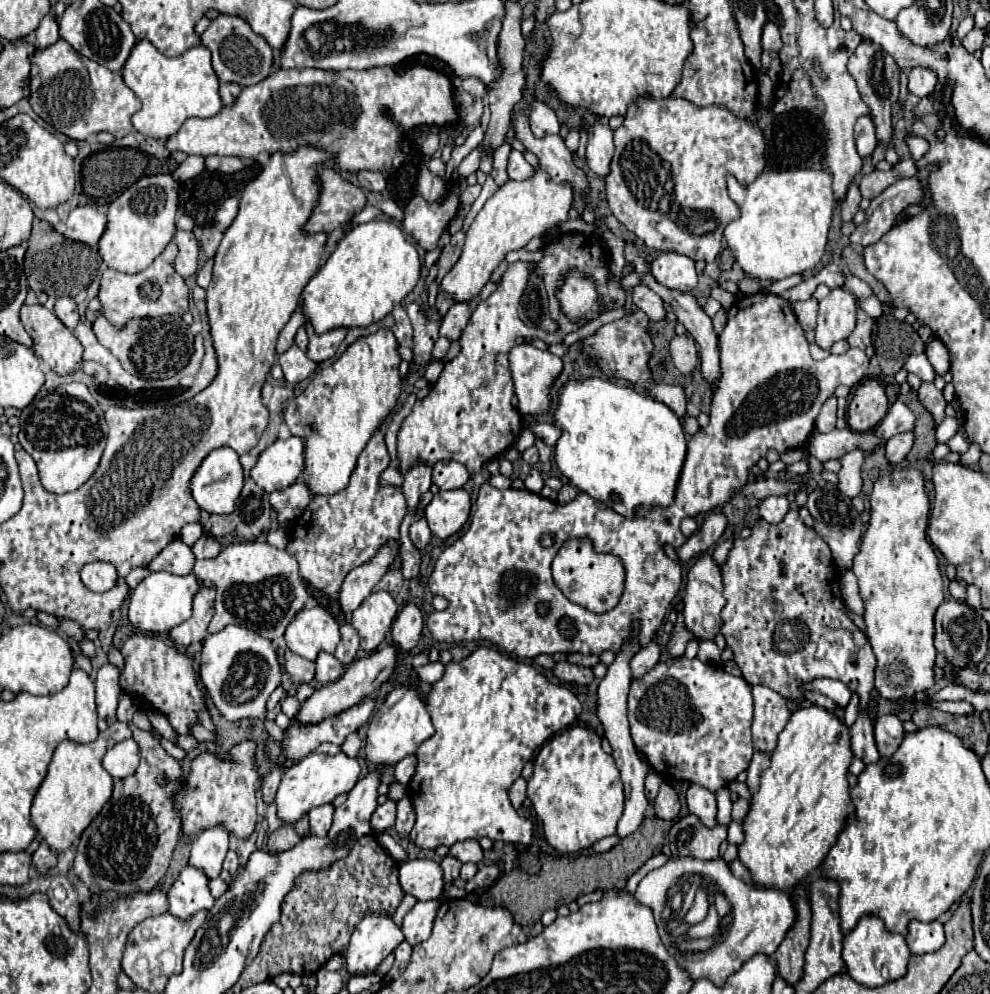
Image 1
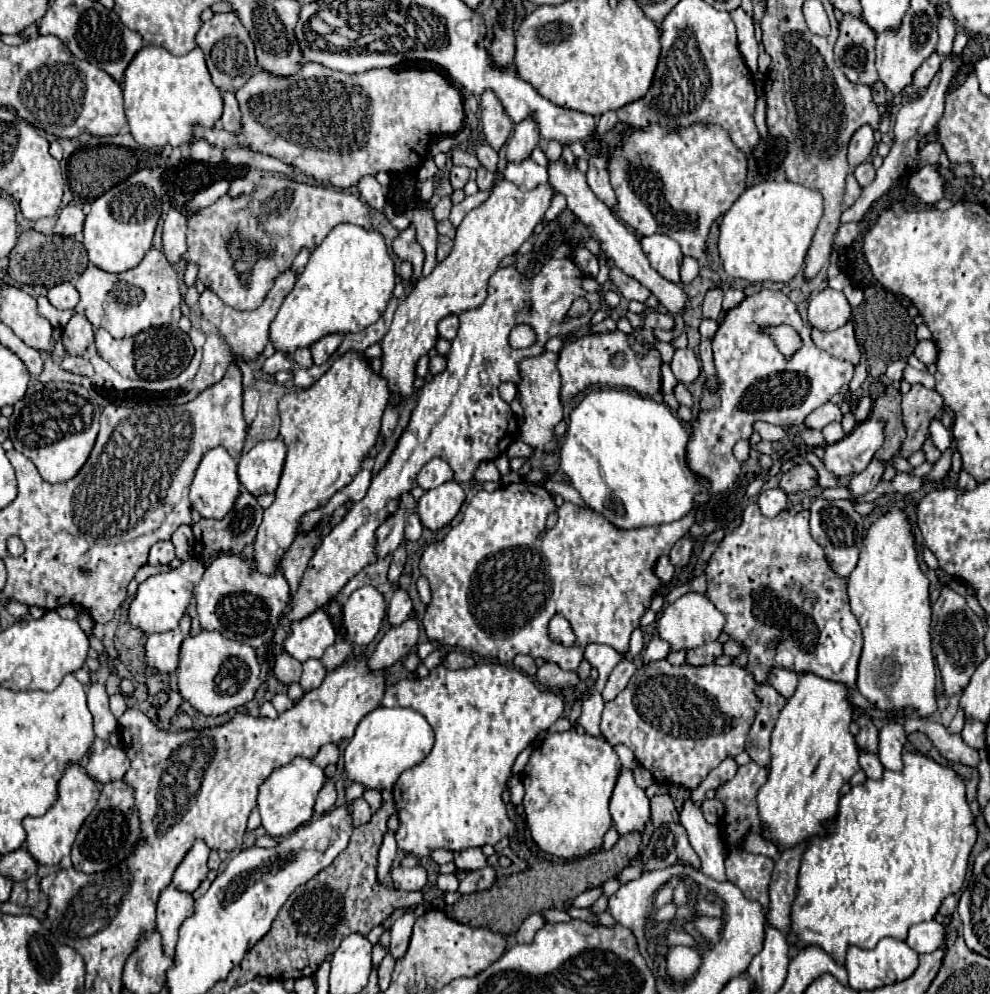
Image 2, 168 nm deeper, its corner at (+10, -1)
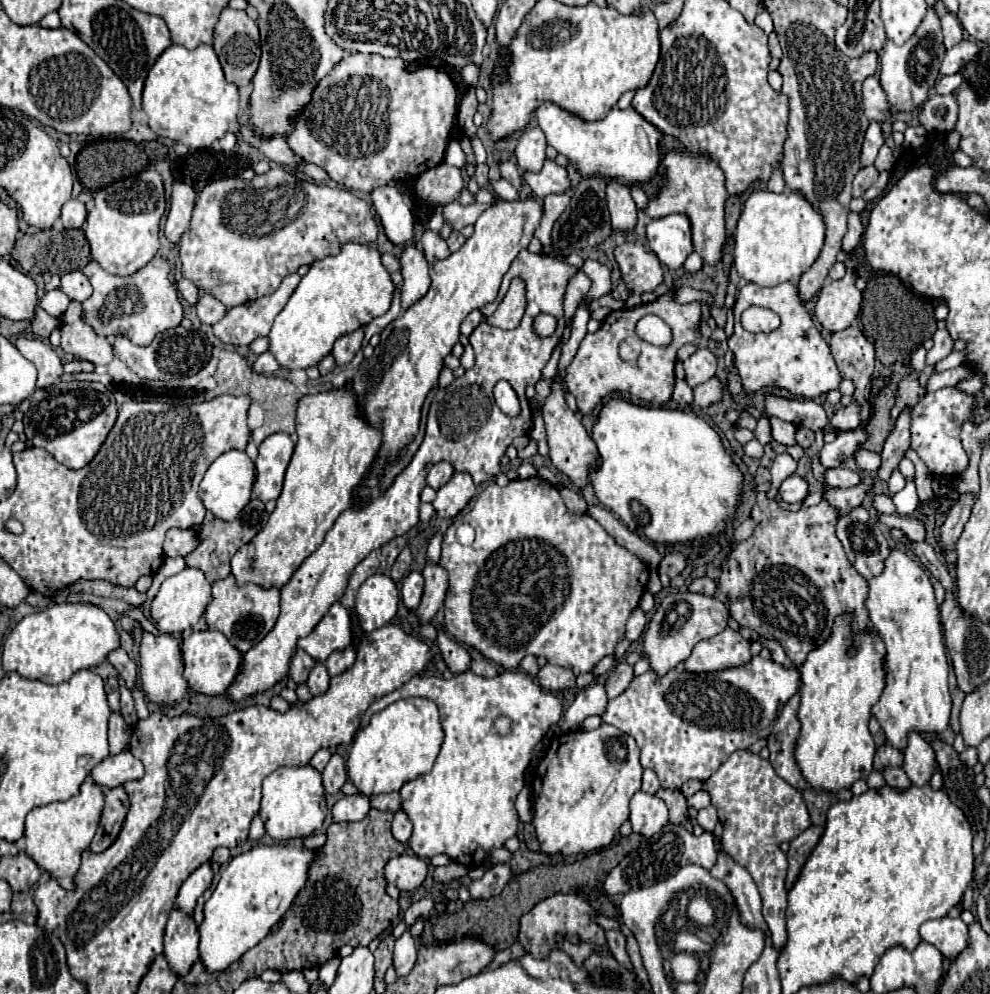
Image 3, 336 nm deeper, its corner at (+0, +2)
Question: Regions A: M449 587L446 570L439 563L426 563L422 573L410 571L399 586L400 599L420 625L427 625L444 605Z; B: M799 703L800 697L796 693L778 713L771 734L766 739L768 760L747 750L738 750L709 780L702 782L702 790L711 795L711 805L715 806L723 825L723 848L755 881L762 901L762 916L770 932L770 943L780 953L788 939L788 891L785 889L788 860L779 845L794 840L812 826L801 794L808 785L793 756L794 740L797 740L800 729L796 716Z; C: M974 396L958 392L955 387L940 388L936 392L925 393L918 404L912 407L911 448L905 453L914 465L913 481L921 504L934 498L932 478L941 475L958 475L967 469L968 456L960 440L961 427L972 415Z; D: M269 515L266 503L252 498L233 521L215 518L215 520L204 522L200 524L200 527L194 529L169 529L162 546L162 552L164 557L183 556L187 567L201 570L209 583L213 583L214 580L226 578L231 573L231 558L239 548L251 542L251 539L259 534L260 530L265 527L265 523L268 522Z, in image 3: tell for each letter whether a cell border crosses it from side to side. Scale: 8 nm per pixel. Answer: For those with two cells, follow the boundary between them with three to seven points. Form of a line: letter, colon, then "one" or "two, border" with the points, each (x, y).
A: two, border (422, 573), (423, 588), (420, 602), (411, 611)
B: two, border (768, 759), (774, 770), (800, 791)
C: two, border (910, 448), (926, 465), (928, 471), (933, 476)
D: two, border (197, 528), (198, 544), (187, 555), (183, 556)

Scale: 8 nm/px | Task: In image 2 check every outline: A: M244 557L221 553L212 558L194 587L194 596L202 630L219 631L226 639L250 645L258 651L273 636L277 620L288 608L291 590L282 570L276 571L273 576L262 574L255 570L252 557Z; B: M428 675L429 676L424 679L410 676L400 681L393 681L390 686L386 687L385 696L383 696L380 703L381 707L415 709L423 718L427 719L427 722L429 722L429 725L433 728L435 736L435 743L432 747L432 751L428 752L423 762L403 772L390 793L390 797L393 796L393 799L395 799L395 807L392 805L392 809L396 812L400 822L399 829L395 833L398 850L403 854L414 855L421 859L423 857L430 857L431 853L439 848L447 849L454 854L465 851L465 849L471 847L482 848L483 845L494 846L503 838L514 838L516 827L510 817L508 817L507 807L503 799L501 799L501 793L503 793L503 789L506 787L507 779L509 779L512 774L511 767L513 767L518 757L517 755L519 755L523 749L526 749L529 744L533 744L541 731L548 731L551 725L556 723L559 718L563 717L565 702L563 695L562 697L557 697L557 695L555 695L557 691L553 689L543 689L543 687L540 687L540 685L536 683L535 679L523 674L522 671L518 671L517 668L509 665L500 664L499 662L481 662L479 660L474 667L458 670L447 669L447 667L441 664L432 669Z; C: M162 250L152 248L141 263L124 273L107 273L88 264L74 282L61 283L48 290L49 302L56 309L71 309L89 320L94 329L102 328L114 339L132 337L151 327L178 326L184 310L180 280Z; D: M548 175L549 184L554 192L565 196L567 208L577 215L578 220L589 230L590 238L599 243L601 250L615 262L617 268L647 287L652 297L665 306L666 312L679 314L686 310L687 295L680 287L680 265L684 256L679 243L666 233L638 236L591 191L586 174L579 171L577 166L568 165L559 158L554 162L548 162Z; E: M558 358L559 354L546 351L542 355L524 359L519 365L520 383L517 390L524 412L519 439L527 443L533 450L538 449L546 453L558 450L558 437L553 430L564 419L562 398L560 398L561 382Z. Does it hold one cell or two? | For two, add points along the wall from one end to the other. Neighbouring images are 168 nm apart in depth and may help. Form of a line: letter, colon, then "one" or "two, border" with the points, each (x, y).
A: one
B: one
C: two, border (74, 282), (73, 284), (79, 294), (75, 309)
D: two, border (640, 236), (640, 246), (649, 263), (664, 278), (679, 284)
E: one

